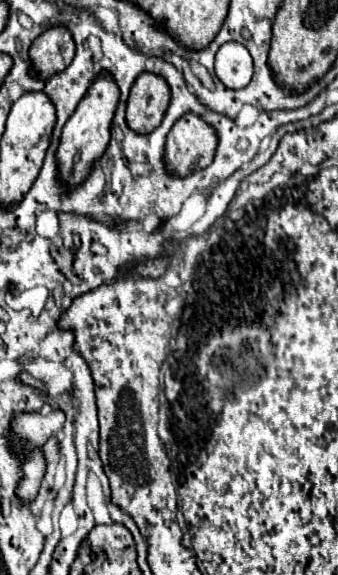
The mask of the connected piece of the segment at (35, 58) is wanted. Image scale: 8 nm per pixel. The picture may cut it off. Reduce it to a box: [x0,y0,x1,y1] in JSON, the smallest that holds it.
[30,27,74,77]

